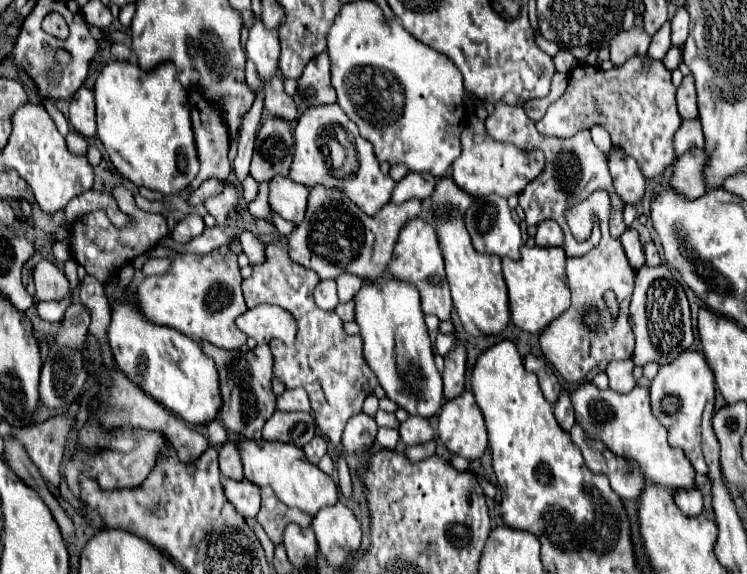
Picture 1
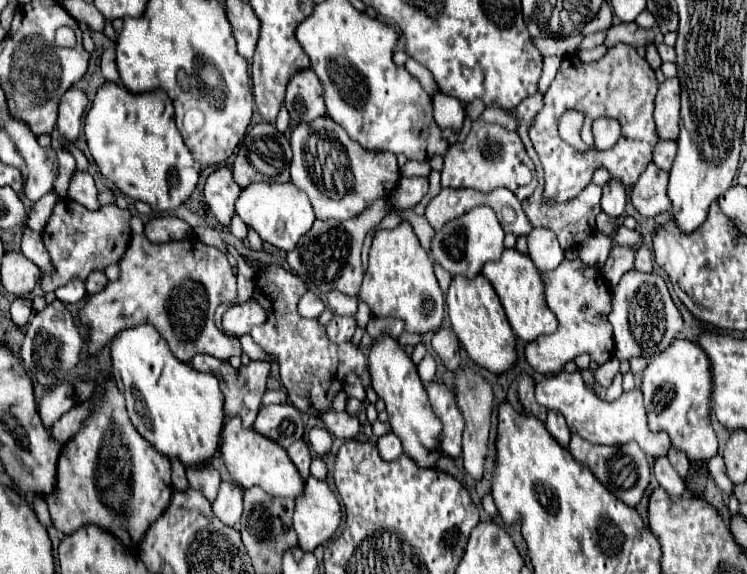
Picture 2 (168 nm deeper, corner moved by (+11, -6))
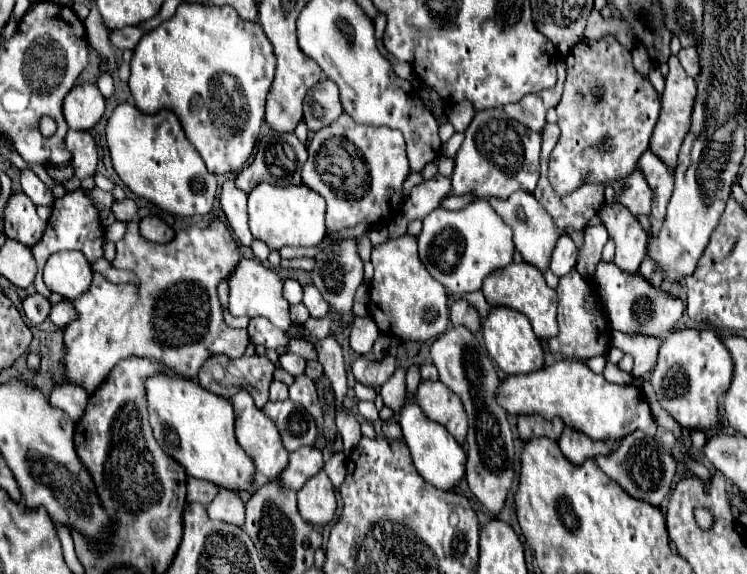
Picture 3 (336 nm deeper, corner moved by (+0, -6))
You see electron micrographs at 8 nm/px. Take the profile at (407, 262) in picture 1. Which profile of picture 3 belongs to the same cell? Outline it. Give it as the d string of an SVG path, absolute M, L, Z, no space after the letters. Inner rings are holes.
M404 234L372 250L374 278L370 284L370 314L378 328L386 334L400 336L402 340L428 342L446 332L450 324L446 288L428 274L418 256L418 238Z

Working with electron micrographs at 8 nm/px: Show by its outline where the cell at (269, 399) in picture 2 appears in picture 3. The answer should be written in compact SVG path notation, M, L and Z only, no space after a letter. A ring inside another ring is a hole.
M274 380L270 386L270 400L288 400L288 386Z

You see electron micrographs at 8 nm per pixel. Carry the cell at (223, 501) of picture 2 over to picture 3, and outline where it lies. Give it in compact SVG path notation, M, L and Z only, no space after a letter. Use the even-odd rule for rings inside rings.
M222 488L220 494L208 506L208 514L212 520L222 520L222 522L242 526L244 524L244 502L234 490Z

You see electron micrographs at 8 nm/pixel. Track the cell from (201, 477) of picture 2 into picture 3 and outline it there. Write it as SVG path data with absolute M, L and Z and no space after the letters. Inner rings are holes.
M188 478L188 502L200 502L202 506L208 506L216 498L218 490L220 490L220 486L212 484L212 482Z

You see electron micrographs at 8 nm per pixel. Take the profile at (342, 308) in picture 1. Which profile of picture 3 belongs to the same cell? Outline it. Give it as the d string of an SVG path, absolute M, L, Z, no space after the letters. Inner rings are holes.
M300 303L290 306L290 317L293 322L303 324L310 318L310 315L303 303Z

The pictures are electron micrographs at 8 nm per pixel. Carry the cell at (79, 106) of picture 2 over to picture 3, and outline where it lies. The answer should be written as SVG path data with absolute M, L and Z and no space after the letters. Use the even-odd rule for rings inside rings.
M96 84L74 86L64 100L64 118L72 130L90 130L104 114L104 96Z

